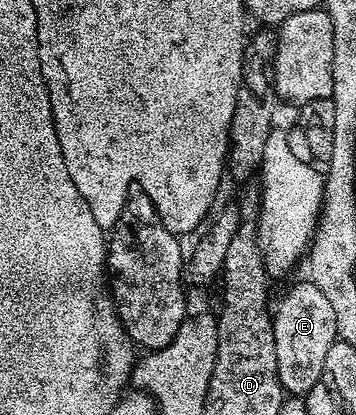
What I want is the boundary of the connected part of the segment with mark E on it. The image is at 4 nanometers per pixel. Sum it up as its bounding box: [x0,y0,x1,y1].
[272,282,339,397]

